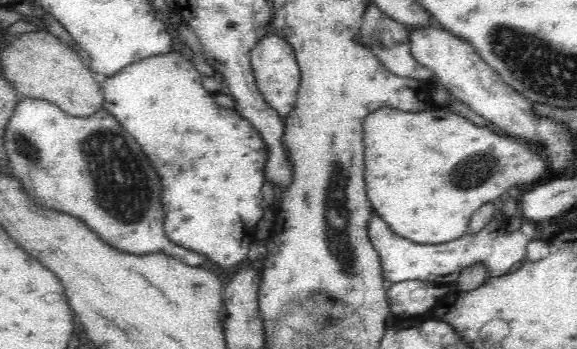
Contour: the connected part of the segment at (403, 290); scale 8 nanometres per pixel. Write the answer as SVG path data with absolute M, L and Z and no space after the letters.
M412 280L388 284L386 298L394 321L398 320L396 316L408 318L431 311L448 292L445 285Z

